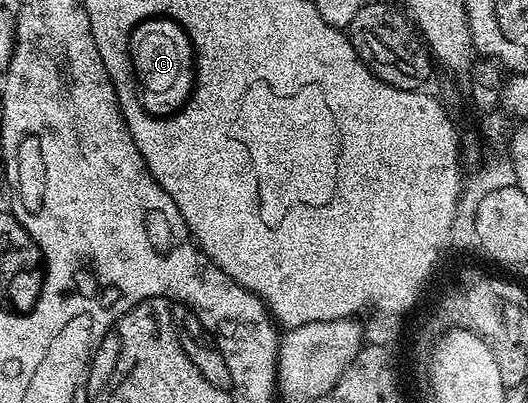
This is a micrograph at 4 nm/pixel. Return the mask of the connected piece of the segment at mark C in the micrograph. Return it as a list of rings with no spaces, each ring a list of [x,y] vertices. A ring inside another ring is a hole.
[[[158,17],[146,23],[144,18],[135,20],[132,28],[127,31],[126,57],[124,69],[130,69],[132,77],[142,77],[142,81],[134,81],[128,88],[130,93],[146,93],[146,97],[134,101],[134,106],[139,108],[140,116],[160,115],[166,117],[170,113],[180,111],[190,93],[194,93],[196,85],[190,75],[190,61],[198,57],[196,43],[192,33],[186,31],[186,25],[179,17]]]

